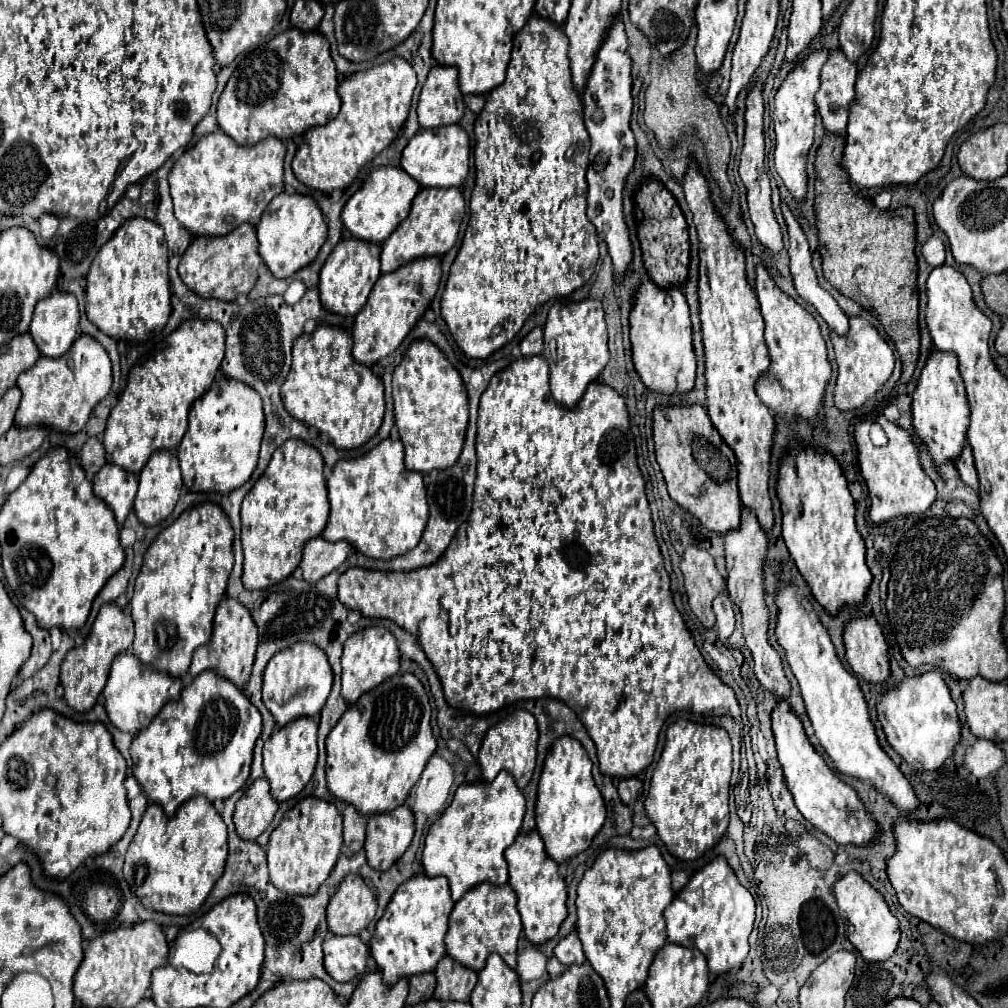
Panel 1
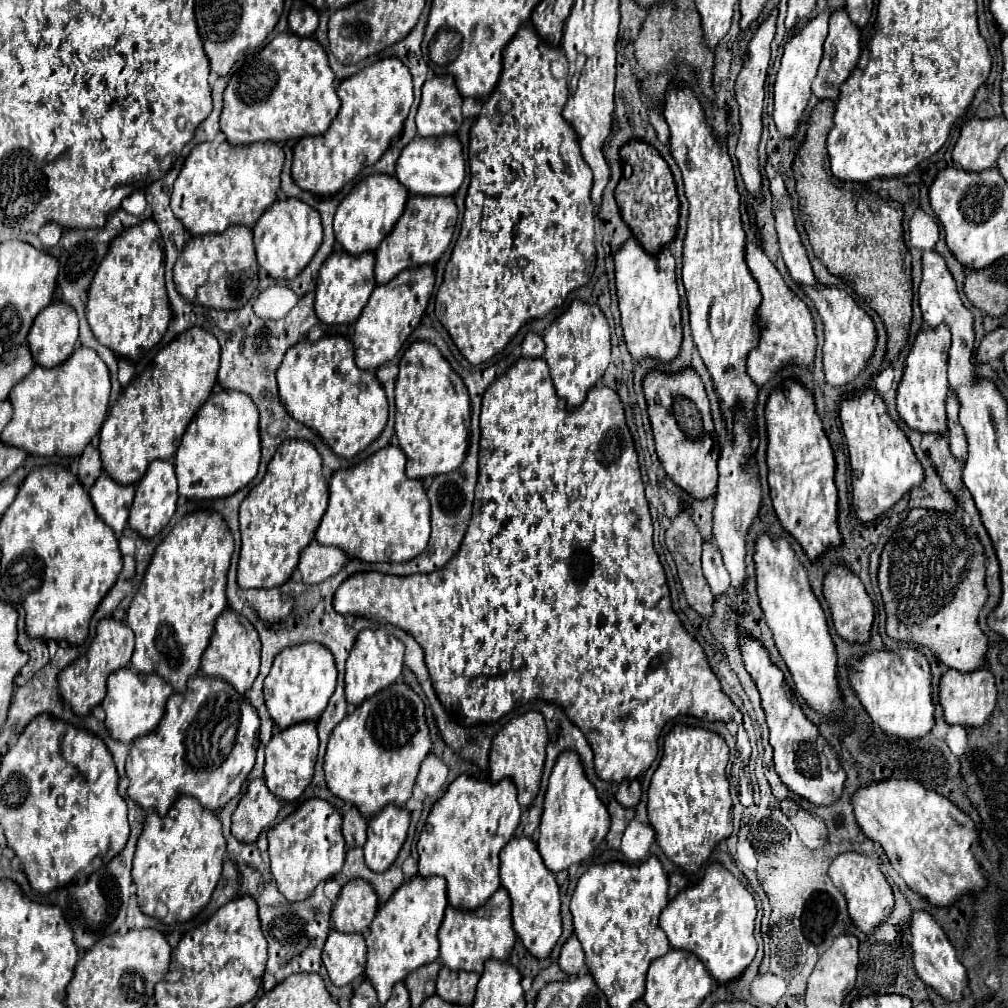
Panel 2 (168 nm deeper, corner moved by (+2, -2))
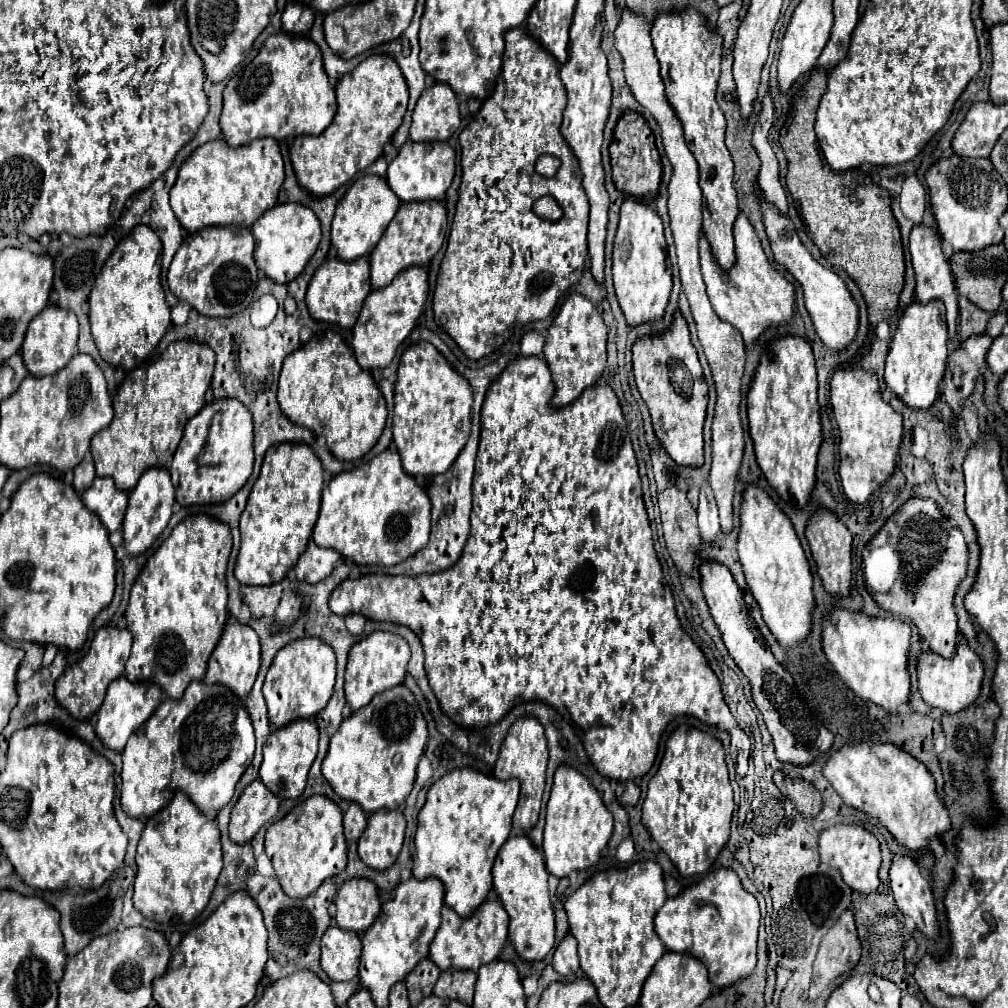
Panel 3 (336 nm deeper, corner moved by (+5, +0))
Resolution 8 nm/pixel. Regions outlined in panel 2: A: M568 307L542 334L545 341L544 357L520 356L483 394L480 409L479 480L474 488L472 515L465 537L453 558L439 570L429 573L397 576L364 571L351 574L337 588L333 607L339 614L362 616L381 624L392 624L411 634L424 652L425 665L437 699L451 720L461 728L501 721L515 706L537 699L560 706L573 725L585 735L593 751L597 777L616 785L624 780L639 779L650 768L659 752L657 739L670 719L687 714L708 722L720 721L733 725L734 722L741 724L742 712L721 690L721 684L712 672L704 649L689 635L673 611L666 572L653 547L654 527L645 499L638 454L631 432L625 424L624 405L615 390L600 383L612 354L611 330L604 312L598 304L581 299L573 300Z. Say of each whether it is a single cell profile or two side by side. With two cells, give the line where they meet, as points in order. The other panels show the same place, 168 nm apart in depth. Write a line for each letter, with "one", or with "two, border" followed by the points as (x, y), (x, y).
A: two, border (544, 357), (555, 393), (567, 408), (573, 408), (581, 403), (587, 392), (600, 383)

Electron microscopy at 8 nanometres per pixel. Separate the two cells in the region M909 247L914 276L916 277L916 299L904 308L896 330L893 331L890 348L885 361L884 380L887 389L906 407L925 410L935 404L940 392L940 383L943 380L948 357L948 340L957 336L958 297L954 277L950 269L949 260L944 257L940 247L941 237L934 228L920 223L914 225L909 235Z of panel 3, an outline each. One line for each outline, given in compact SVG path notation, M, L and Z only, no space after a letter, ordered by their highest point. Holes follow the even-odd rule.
M920 223L914 225L909 235L909 247L912 266L914 267L914 276L916 277L916 299L920 303L927 304L931 300L942 300L946 308L946 321L949 332L949 339L957 336L957 318L958 318L958 297L954 277L950 269L949 260L944 257L940 247L941 237L934 228Z
M914 299L904 308L896 330L893 331L890 348L885 361L884 380L887 389L906 407L925 410L935 404L940 392L948 357L949 332L945 317L946 308L942 300L931 300L927 304Z

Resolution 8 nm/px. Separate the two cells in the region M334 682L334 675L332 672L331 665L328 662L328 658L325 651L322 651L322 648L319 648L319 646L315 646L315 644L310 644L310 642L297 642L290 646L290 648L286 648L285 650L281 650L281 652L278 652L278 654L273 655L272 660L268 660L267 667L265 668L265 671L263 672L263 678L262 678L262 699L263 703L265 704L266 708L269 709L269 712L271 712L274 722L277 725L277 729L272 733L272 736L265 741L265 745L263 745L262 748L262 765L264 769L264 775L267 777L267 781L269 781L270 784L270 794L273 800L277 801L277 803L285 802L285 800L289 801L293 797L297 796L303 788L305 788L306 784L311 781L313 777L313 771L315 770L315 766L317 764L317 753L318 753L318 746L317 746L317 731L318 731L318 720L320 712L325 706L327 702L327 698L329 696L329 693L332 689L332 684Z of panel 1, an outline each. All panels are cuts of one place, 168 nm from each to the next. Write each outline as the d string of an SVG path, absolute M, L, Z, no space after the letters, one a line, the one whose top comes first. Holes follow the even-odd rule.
M297 642L274 654L263 672L262 699L271 712L277 729L284 728L301 717L319 718L333 682L334 675L326 652L315 644Z
M301 717L284 728L276 729L262 748L264 775L270 784L270 794L277 803L297 796L311 781L317 764L317 718Z

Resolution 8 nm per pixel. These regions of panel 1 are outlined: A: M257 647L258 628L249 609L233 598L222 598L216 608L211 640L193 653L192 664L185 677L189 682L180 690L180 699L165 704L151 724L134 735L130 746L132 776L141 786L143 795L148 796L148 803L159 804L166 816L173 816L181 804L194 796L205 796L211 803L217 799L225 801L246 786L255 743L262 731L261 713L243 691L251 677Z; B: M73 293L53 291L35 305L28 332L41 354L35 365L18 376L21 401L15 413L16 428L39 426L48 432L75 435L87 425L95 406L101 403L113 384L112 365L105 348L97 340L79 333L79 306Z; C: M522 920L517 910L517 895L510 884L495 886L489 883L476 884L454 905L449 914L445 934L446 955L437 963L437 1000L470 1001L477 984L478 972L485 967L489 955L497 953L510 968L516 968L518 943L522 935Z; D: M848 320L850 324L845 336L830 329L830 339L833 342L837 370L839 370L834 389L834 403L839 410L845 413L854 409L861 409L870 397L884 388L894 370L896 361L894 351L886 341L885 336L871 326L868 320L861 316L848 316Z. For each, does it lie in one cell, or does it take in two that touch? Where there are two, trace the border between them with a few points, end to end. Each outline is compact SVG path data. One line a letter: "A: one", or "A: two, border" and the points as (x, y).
A: two, border (188, 680), (208, 668), (229, 679), (242, 690)
B: two, border (79, 333), (68, 349), (60, 356), (41, 356)
C: two, border (446, 955), (448, 954), (477, 973)
D: one

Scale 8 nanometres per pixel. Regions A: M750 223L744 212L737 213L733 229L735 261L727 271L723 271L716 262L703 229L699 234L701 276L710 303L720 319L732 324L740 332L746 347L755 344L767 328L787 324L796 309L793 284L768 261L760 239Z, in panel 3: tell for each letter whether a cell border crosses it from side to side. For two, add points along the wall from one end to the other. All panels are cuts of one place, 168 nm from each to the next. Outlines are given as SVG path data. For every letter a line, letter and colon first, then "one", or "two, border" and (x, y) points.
A: one

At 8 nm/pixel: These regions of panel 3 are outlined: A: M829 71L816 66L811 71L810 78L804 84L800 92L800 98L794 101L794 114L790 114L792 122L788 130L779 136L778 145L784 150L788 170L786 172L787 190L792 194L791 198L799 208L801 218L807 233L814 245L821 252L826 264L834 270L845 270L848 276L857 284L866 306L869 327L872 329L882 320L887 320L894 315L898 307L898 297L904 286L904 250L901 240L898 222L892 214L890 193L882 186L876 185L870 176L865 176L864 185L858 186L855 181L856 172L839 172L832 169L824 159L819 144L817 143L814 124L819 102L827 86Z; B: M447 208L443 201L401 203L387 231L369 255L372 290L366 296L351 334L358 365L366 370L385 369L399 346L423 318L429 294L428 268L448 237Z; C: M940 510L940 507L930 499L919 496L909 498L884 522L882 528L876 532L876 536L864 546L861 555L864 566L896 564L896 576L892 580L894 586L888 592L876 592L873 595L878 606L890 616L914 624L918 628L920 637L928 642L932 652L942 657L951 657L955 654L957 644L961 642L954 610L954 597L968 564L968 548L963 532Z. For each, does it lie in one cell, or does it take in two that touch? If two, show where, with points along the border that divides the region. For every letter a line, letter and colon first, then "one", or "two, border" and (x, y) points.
A: one
B: two, border (427, 268), (421, 266), (406, 267), (385, 287), (372, 289)
C: one

